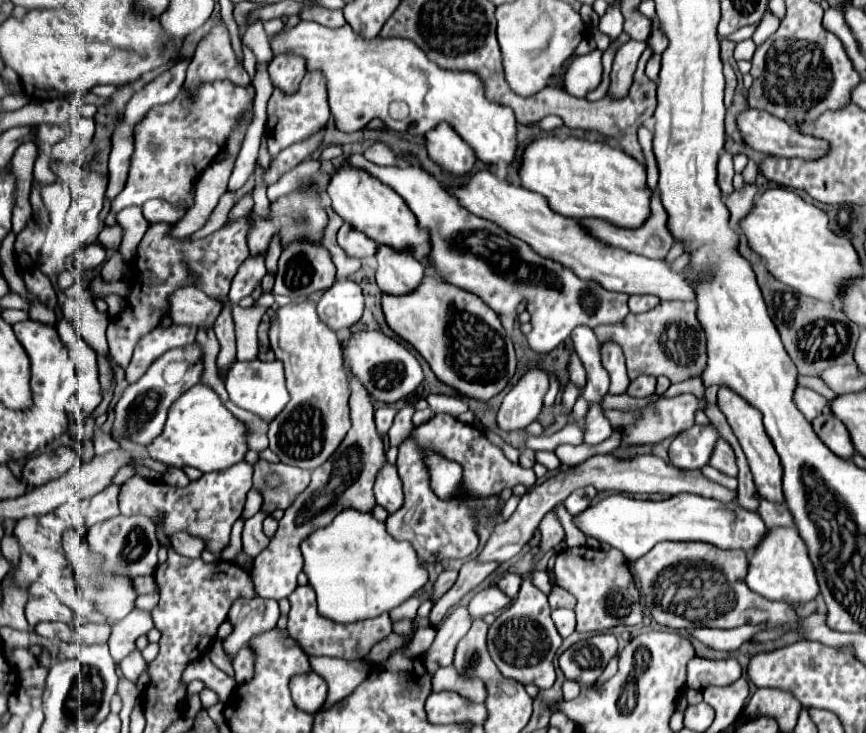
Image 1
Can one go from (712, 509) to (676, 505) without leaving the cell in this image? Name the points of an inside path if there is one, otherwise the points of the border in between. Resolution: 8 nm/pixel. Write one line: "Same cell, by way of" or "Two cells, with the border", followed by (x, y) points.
Same cell, by way of (694, 506)

